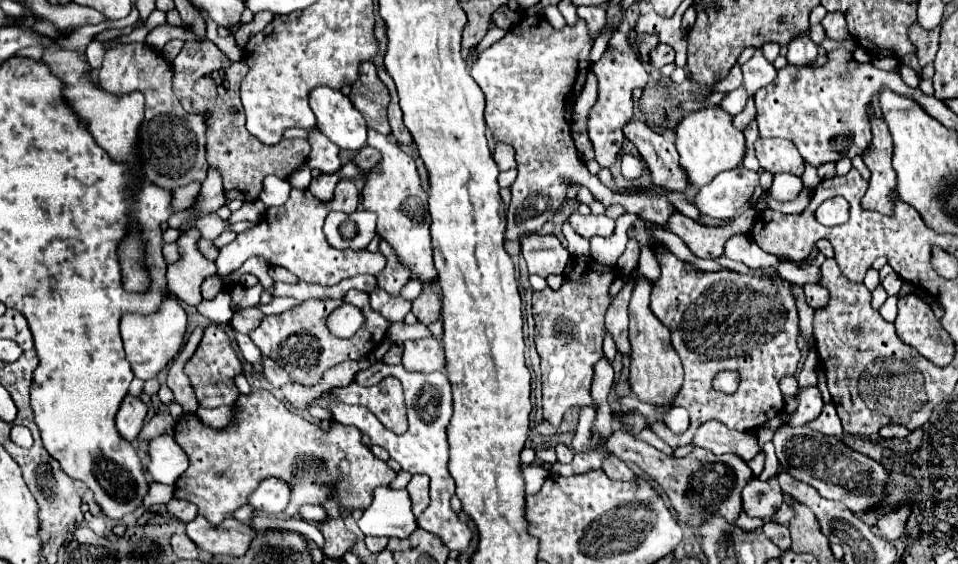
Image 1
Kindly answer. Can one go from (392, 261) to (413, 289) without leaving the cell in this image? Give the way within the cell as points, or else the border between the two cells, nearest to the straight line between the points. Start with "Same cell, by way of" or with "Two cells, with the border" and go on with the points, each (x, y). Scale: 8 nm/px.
Two cells, with the border (399, 295), (401, 289), (403, 288), (403, 285), (405, 285), (405, 283), (407, 283), (407, 281), (409, 281), (409, 279), (412, 279), (413, 277)

